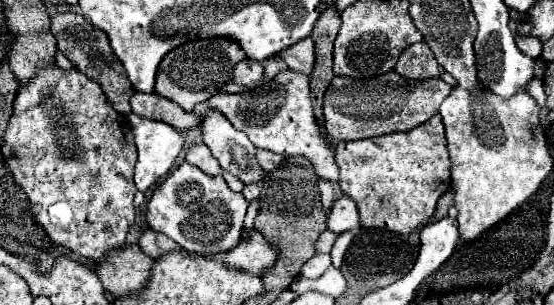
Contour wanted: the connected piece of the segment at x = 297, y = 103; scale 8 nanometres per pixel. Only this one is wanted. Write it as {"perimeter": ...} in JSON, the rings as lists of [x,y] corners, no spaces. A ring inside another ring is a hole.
{"perimeter":[[[287,69],[257,89],[237,95],[219,93],[209,101],[205,101],[205,105],[209,109],[217,109],[219,113],[223,113],[235,129],[243,131],[253,141],[255,147],[269,149],[279,155],[303,155],[311,161],[315,173],[321,179],[327,179],[331,183],[339,181],[339,167],[335,165],[335,149],[321,137],[321,127],[317,125],[311,109],[307,75]]]}

